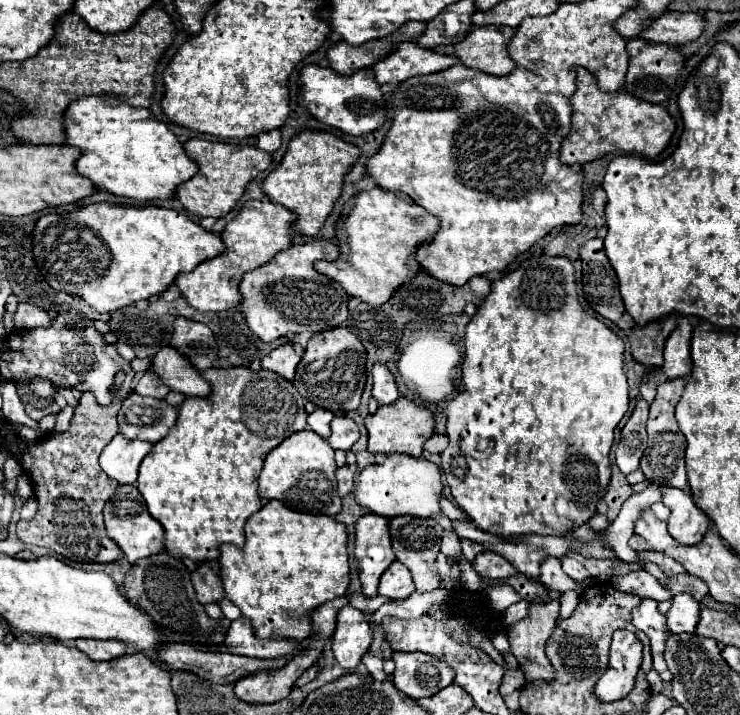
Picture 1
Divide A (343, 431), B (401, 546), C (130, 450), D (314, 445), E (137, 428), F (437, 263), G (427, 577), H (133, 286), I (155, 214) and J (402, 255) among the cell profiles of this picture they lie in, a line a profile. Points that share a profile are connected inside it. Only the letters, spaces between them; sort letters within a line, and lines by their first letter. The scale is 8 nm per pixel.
A
B G
C
D
E
F
H I
J

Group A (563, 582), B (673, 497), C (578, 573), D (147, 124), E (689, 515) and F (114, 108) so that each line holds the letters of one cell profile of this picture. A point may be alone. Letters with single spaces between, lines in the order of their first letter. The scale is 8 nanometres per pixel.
A
B E
C
D F

